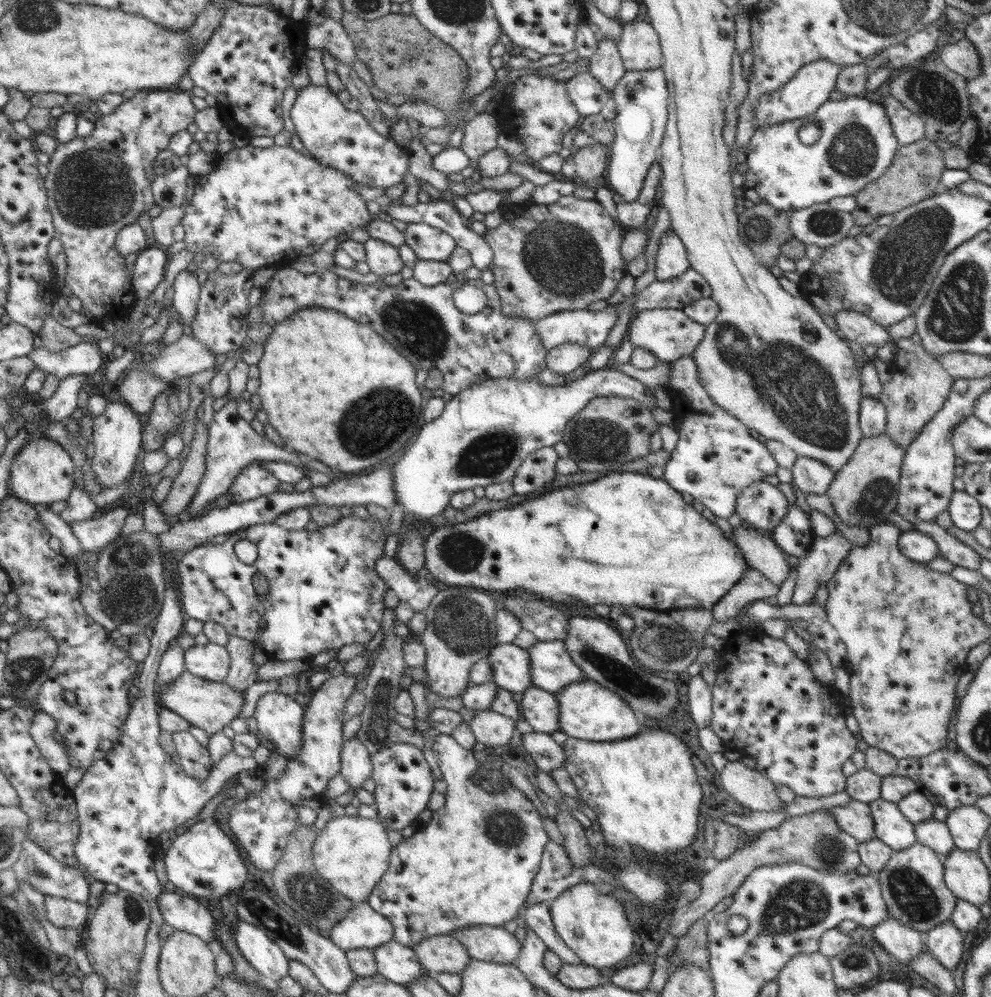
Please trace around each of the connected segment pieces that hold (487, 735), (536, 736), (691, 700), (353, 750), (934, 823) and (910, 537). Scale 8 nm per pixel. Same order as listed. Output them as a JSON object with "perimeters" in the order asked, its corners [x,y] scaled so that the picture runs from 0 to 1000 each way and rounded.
{"perimeters":[[[[494,711],[482,713],[472,726],[481,744],[489,746],[492,752],[514,746],[521,731],[519,722]]],[[[539,733],[527,738],[529,750],[533,752],[533,756],[545,772],[555,774],[563,769],[570,770],[568,748],[557,741],[557,736]]],[[[708,677],[697,678],[694,687],[694,714],[702,729],[716,729],[718,723],[718,688]]],[[[355,739],[346,743],[342,775],[352,784],[354,793],[364,790],[374,780],[375,771],[374,756],[363,741]]],[[[942,820],[923,827],[923,838],[928,847],[937,849],[950,860],[964,850],[957,827]]],[[[924,531],[912,533],[906,541],[908,554],[925,565],[935,565],[945,560],[948,550],[945,543]]]]}

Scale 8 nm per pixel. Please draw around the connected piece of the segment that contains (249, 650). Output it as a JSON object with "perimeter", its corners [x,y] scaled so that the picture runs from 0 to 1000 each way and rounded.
{"perimeter":[[[232,639],[227,650],[232,656],[233,666],[229,679],[225,683],[238,692],[248,693],[261,682],[259,667],[254,660],[256,647],[253,643]]]}

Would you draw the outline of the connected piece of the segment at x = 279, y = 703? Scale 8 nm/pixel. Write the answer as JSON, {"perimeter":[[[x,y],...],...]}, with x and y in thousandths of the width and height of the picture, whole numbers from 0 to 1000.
{"perimeter":[[[283,692],[265,696],[258,705],[255,719],[260,724],[261,737],[269,742],[274,754],[288,758],[290,762],[301,760],[307,738],[305,737],[307,712],[299,701],[295,701],[289,695],[283,695]]]}

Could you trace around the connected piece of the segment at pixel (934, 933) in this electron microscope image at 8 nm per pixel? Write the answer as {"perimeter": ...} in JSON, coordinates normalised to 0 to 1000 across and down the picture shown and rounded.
{"perimeter":[[[959,923],[946,927],[933,937],[933,951],[957,973],[964,973],[973,953],[973,939]]]}

